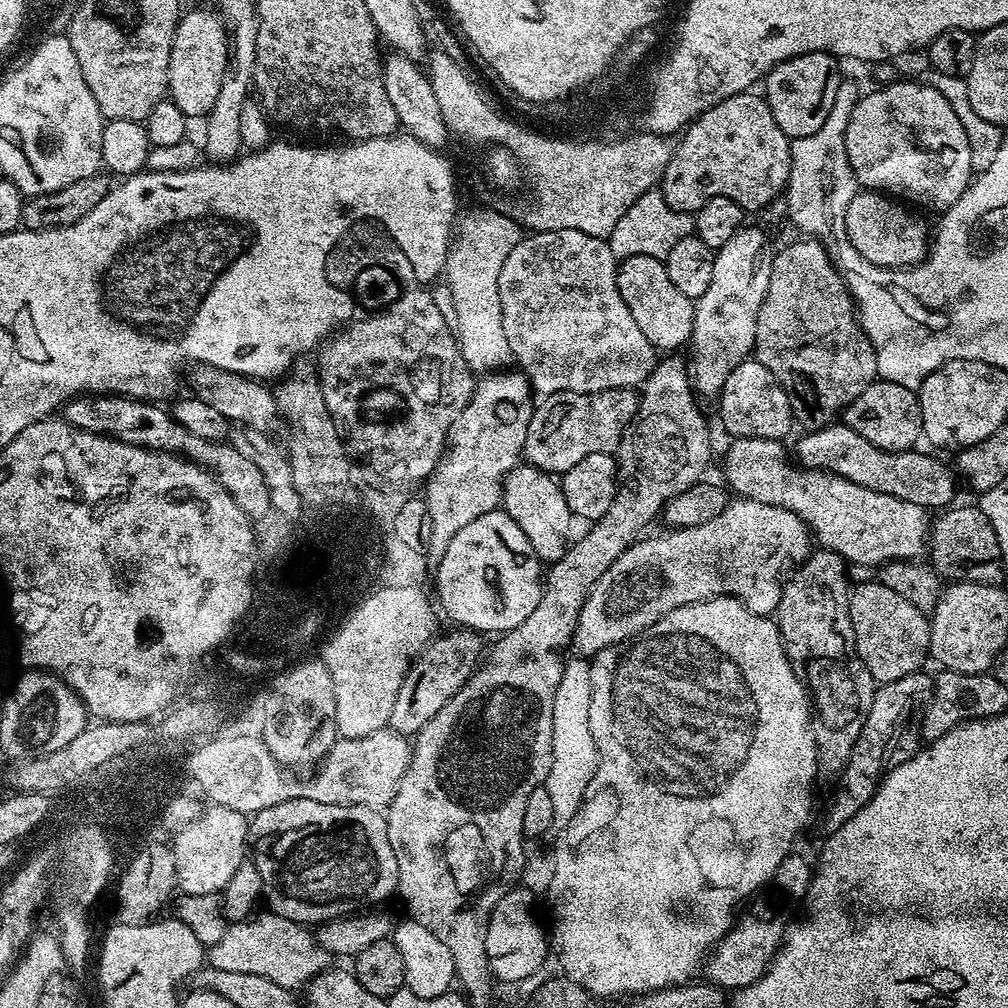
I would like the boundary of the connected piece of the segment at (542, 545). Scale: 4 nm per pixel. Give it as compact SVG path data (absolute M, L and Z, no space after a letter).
M521 462L509 472L504 479L504 494L502 497L502 510L514 522L518 522L518 530L526 534L526 539L530 541L530 546L534 546L534 554L545 565L551 566L568 553L570 539L568 535L572 532L574 517L570 506L566 506L566 494L562 494L559 479L551 472L543 472L540 468L535 468L532 464Z

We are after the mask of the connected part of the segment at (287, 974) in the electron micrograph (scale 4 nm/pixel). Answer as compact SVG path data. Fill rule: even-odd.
M257 911L247 920L229 923L222 938L206 952L209 965L218 970L234 970L237 974L262 974L280 986L296 990L307 985L319 972L330 964L330 953L316 941L313 929L303 928L288 916L276 912Z

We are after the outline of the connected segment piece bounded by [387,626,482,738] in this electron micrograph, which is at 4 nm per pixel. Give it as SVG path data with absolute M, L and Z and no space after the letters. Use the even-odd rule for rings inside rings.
M459 626L451 630L453 632L448 632L445 636L437 635L428 641L420 655L409 663L408 673L402 678L402 686L398 686L398 698L394 698L387 727L405 738L415 737L422 726L426 726L426 722L430 722L430 718L434 718L434 714L438 714L438 710L442 710L442 706L446 706L446 702L450 702L450 698L462 690L464 683L478 667L481 659L481 633Z

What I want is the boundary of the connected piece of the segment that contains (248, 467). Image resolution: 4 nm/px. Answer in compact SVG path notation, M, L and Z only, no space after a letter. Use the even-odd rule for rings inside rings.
M81 394L73 396L71 400L63 405L62 416L69 424L73 424L75 428L81 428L87 432L96 432L99 436L112 436L115 440L134 444L139 448L159 448L161 452L174 452L189 460L193 460L201 468L205 468L207 472L212 473L216 477L217 482L232 495L234 502L238 502L240 509L253 521L261 518L262 514L272 507L271 490L268 489L266 478L262 476L262 471L258 470L258 467L254 466L254 463L250 462L245 455L238 454L238 450L230 442L203 440L198 438L198 434L190 434L190 430L186 430L186 426L182 426L172 418L171 411L164 409L163 412L160 408L163 407L159 403L147 400L133 400L131 396Z

